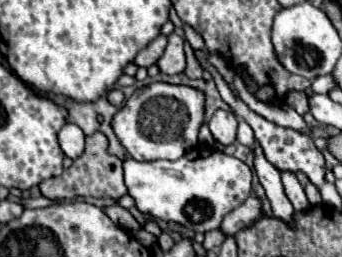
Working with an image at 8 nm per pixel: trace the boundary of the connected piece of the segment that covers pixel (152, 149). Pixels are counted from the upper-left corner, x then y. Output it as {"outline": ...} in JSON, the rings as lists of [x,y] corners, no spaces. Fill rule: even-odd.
{"outline":[[[153,83],[147,87],[137,89],[127,103],[119,109],[119,113],[113,117],[113,129],[125,147],[125,151],[137,159],[137,161],[153,161],[153,159],[179,159],[189,149],[197,145],[197,133],[203,123],[203,95],[185,85],[169,85],[169,83]]]}

